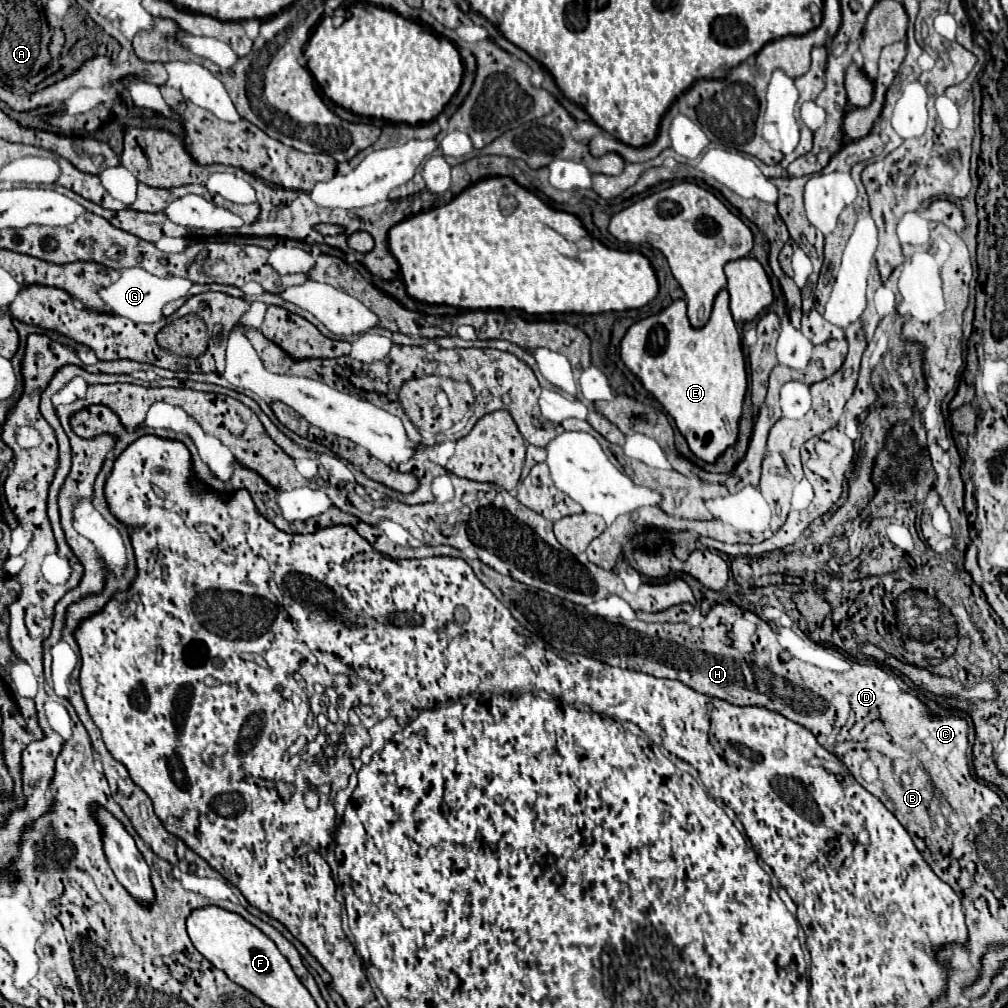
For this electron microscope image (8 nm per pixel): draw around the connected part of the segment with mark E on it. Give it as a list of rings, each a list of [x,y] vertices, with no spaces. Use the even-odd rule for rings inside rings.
[[[726,289],[716,295],[712,315],[700,329],[690,325],[684,299],[634,323],[622,339],[620,357],[674,417],[696,457],[714,463],[728,445],[736,443],[748,379],[740,331],[730,313]]]

